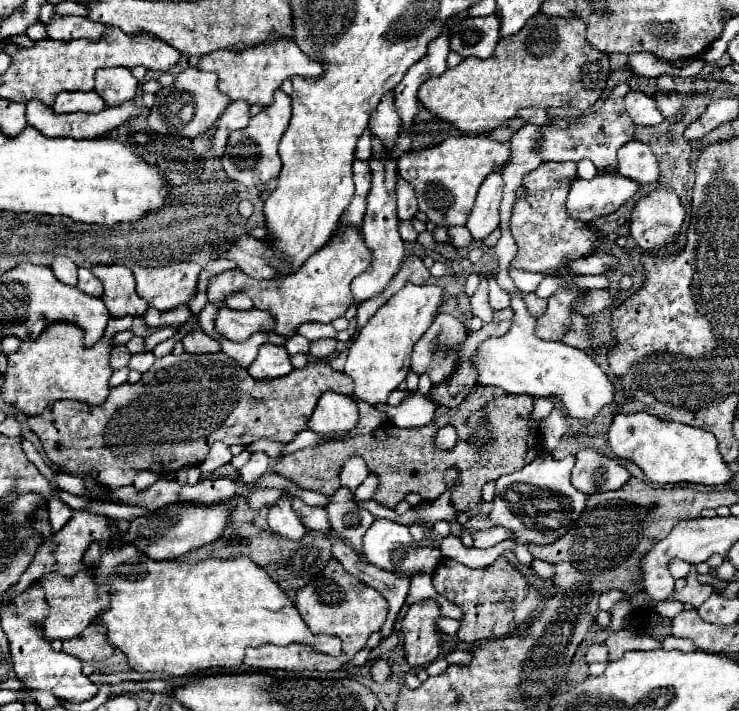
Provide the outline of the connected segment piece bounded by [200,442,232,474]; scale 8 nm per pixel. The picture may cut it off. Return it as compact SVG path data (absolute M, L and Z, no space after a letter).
M216 442L216 444L210 448L208 458L206 458L206 460L200 464L200 470L202 470L204 474L214 472L218 466L228 464L228 462L230 462L230 458L232 458L230 448L228 448L224 442Z

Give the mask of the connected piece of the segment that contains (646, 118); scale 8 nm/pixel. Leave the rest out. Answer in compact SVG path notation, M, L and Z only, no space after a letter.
M628 92L624 98L624 104L634 124L662 124L664 122L664 116L658 110L656 102L642 92Z

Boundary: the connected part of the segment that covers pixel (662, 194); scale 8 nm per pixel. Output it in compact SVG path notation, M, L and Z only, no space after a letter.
M660 186L642 198L630 220L630 236L642 250L660 250L678 240L684 208L672 188Z

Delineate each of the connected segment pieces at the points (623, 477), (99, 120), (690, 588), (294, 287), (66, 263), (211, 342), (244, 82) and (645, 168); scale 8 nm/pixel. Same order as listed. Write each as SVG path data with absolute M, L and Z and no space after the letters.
M580 450L572 470L572 484L586 492L596 494L600 488L620 490L630 480L630 472L616 460L600 454L598 450Z
M30 100L26 104L26 118L28 118L28 124L34 126L36 130L40 130L44 136L68 136L68 138L76 138L76 140L92 140L96 136L106 136L110 134L112 130L116 130L118 126L122 126L124 122L128 122L130 118L136 118L140 116L140 106L134 102L134 100L128 100L120 106L106 106L104 110L100 110L98 114L80 114L80 112L74 112L74 114L56 114L52 112L52 108L40 104L40 100Z
M694 569L687 576L686 586L670 595L671 600L682 603L689 603L695 608L699 608L713 593L712 586L703 586L697 581L698 573Z
M342 228L332 240L312 254L298 272L274 278L274 280L254 280L240 270L226 270L208 280L208 302L218 304L224 302L228 296L246 292L254 306L260 310L268 310L274 316L274 332L282 338L292 338L298 332L300 324L306 322L322 322L330 324L334 318L346 314L350 306L356 304L352 300L350 282L362 274L372 262L372 252L366 248L362 234L356 228Z
M58 258L58 260L54 260L52 272L54 272L54 276L56 276L60 282L64 282L64 284L68 284L68 286L76 286L76 284L78 284L78 266L76 266L72 260L68 260L68 258Z
M202 330L188 332L182 338L182 344L184 344L184 352L190 352L190 354L214 354L214 352L220 352L222 350L220 342L214 340L214 338L210 338Z
M290 38L266 40L264 44L246 48L242 52L216 50L216 52L202 56L198 68L204 72L216 72L218 74L218 90L222 94L226 94L232 102L246 100L248 104L262 104L262 106L268 106L274 102L272 96L282 86L284 80L290 80L292 76L318 78L324 70L318 60L310 60L308 56L304 56L304 52Z
M630 140L618 150L618 172L640 184L652 184L660 176L658 160L648 144Z

